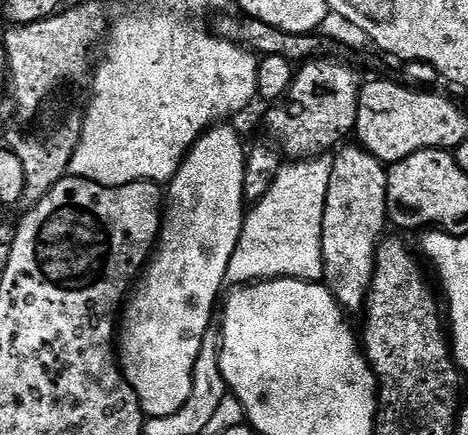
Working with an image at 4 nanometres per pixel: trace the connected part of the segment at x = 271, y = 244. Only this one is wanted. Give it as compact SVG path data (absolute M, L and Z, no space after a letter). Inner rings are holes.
M328 155L292 159L281 164L270 191L266 191L266 195L247 210L238 247L234 247L234 255L230 255L230 263L226 267L224 279L229 286L239 287L258 281L270 281L277 277L323 282L322 219L326 211L326 191L330 187L331 170L332 157Z

